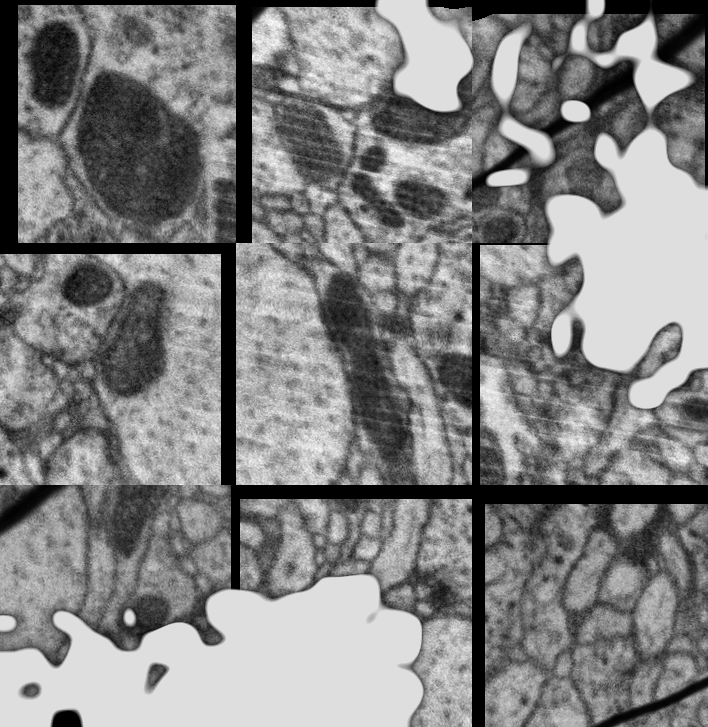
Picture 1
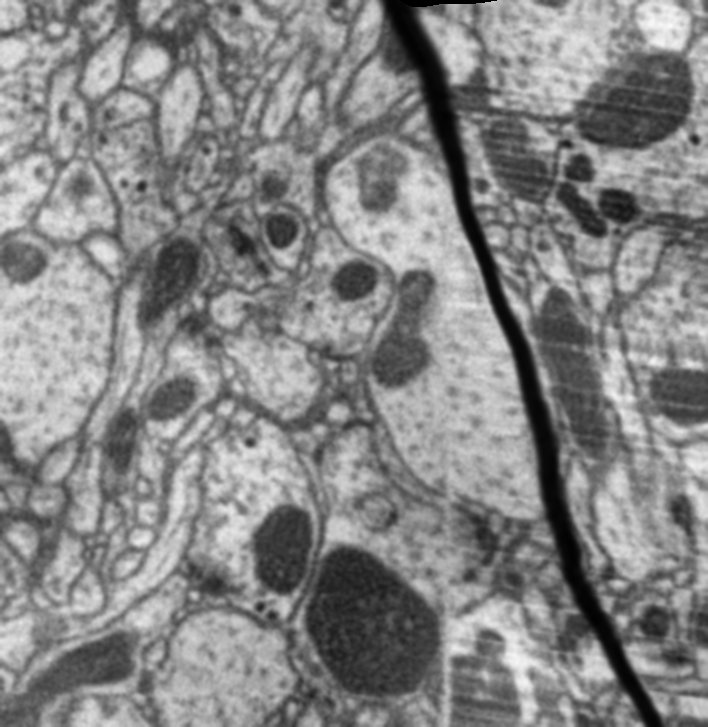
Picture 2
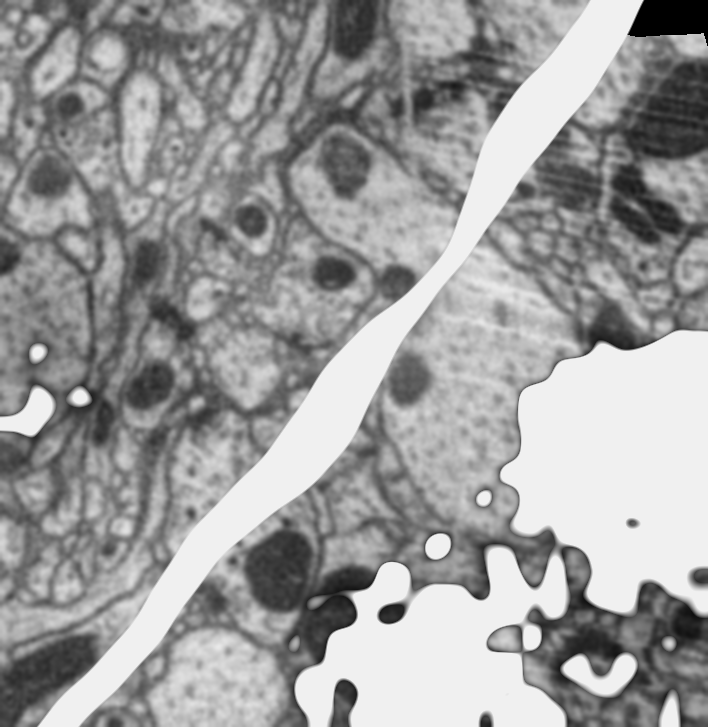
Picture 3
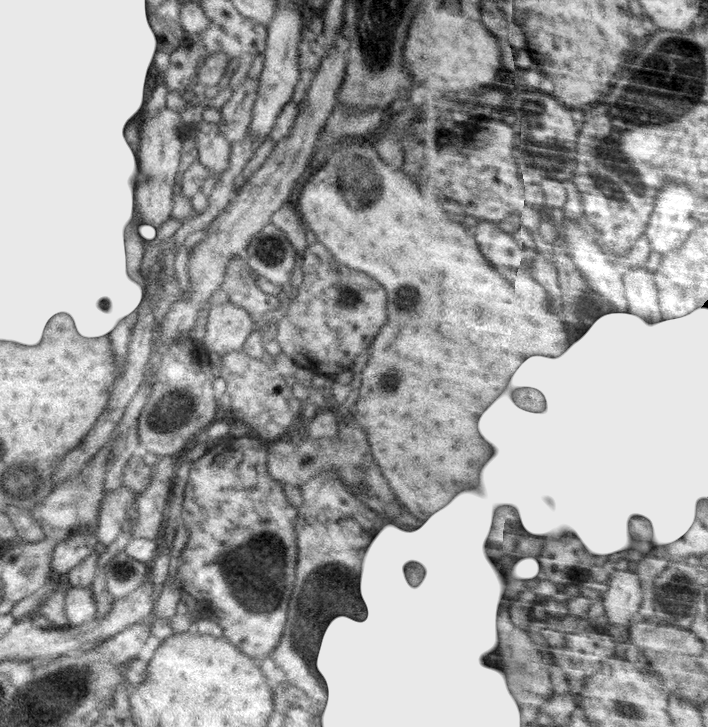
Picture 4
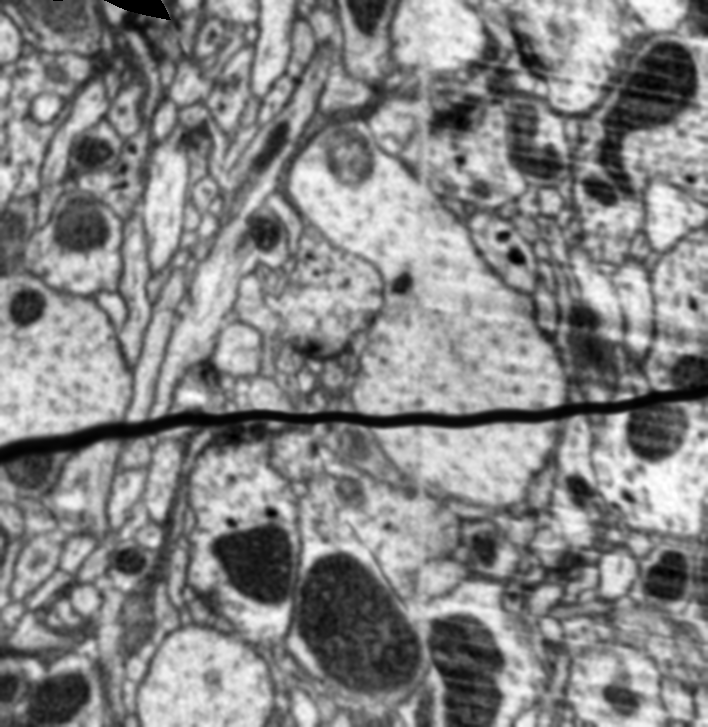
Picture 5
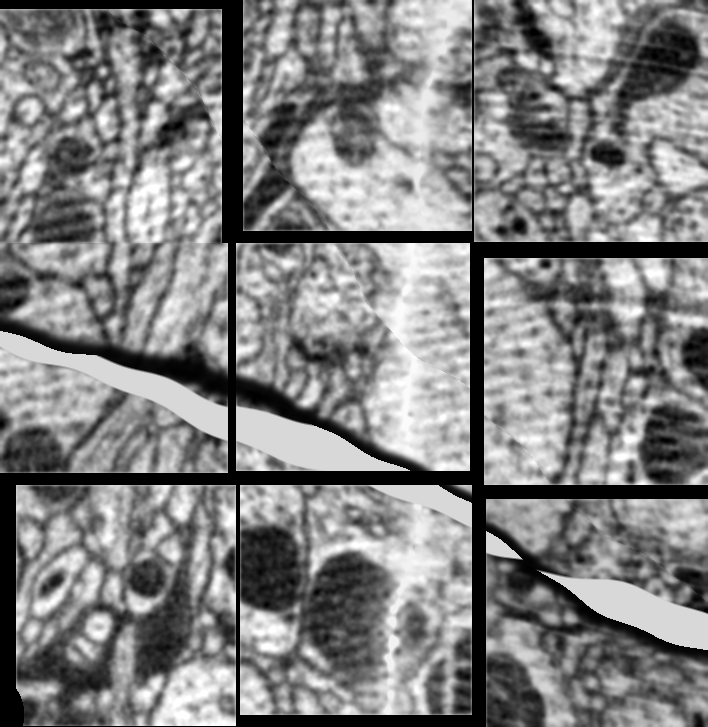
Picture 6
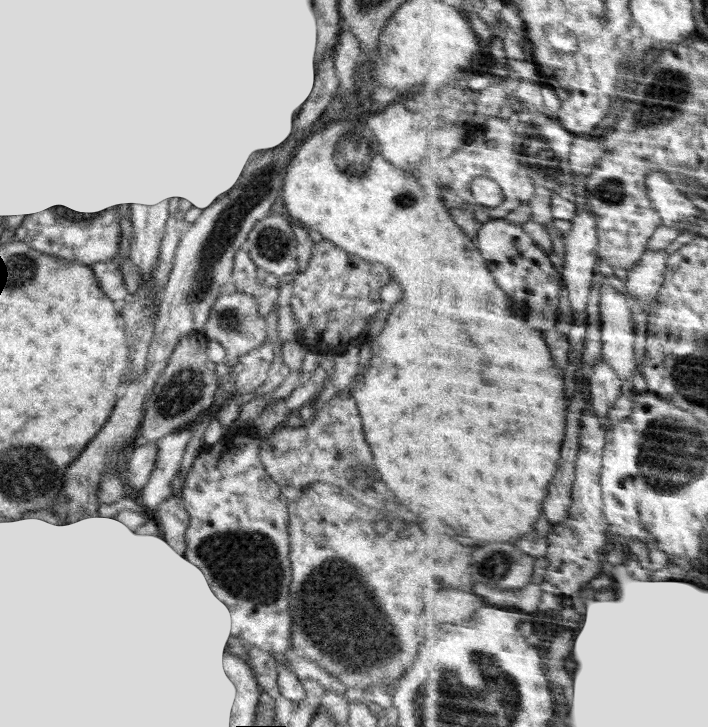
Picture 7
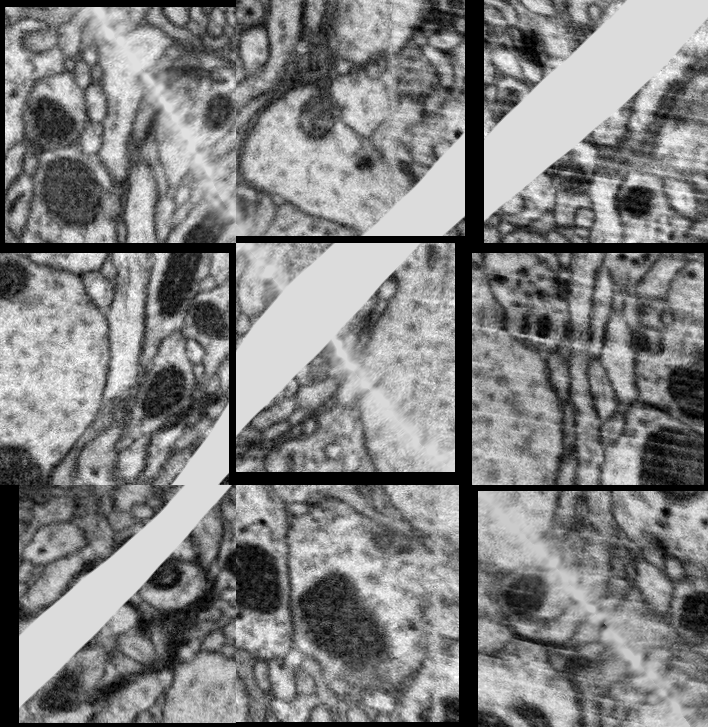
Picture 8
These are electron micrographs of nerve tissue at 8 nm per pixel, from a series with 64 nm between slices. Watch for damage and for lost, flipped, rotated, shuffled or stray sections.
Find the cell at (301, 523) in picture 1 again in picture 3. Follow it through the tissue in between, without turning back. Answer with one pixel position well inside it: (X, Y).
(39, 579)

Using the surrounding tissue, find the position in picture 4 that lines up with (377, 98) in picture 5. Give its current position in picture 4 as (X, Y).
(384, 118)

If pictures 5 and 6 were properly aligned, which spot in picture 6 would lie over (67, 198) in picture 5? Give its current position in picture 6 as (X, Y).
(49, 199)

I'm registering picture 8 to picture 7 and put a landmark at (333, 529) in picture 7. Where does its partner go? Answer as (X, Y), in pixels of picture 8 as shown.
(334, 540)

